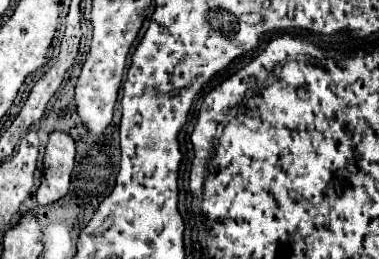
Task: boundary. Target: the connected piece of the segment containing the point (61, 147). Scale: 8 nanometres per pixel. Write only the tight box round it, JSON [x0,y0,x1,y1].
[36,131,76,205]

